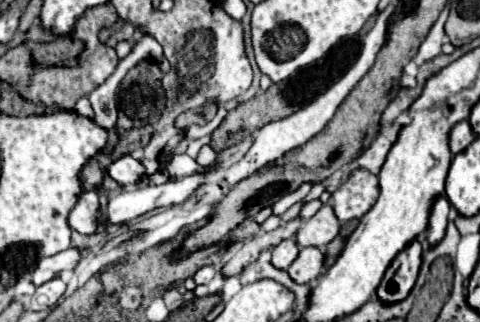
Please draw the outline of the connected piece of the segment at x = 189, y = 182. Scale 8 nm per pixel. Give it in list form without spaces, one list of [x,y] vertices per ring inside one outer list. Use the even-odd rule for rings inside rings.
[[[208,170],[184,176],[180,180],[170,178],[166,184],[160,186],[142,186],[124,190],[116,198],[110,198],[106,206],[106,220],[110,224],[128,224],[150,210],[180,204],[192,192],[196,192],[198,186],[202,186],[206,180],[208,180]]]

